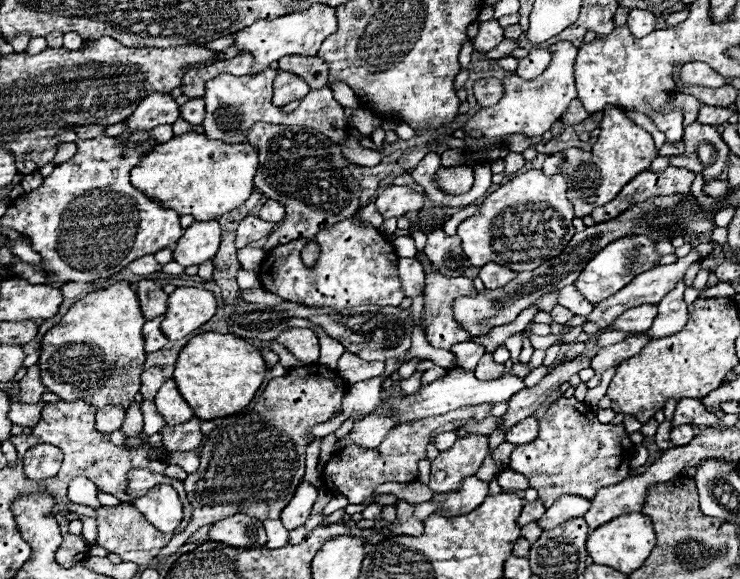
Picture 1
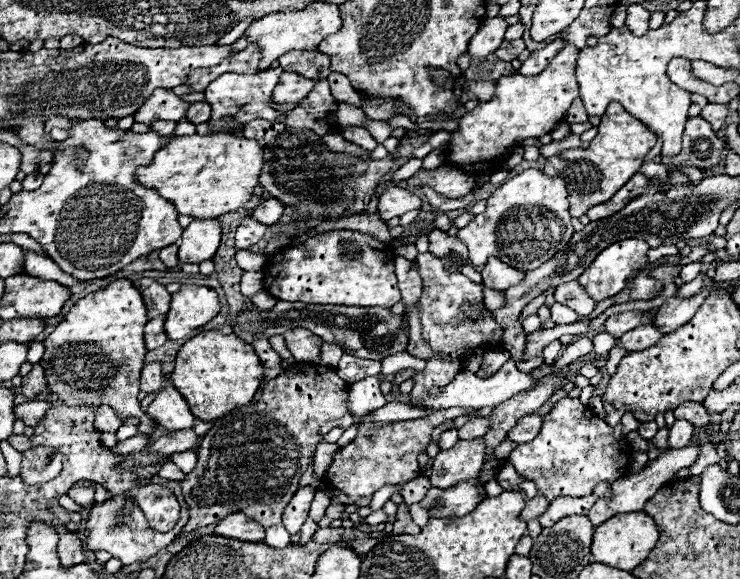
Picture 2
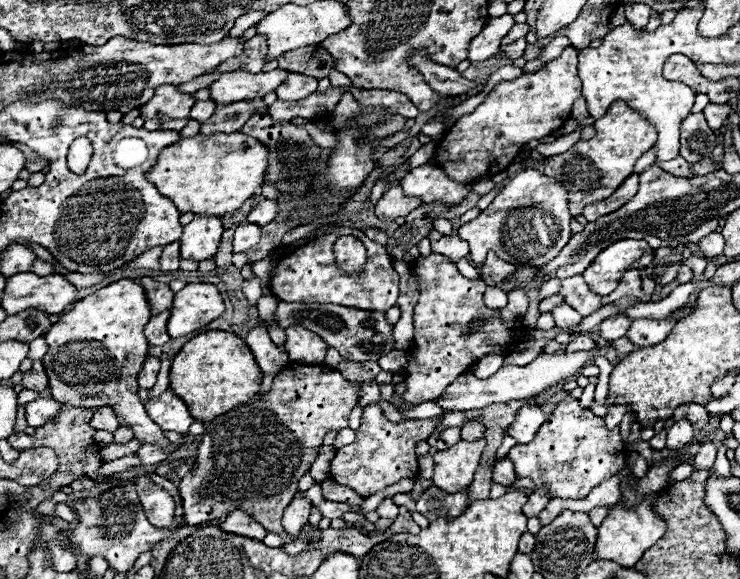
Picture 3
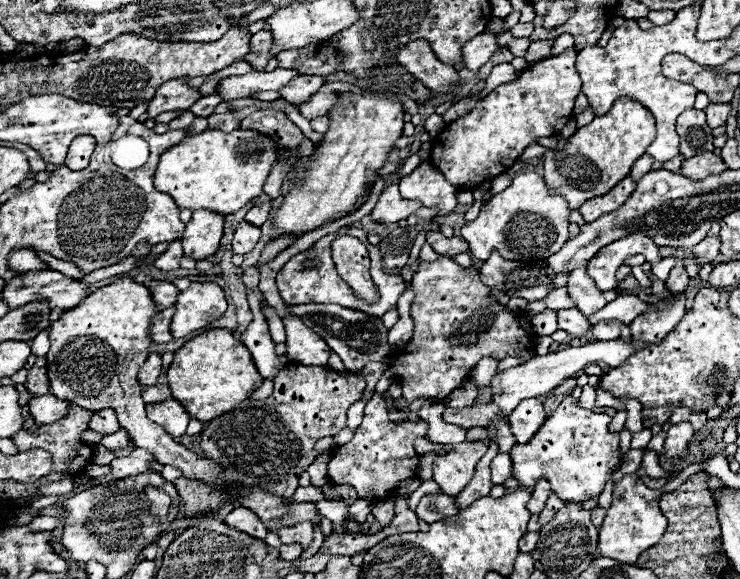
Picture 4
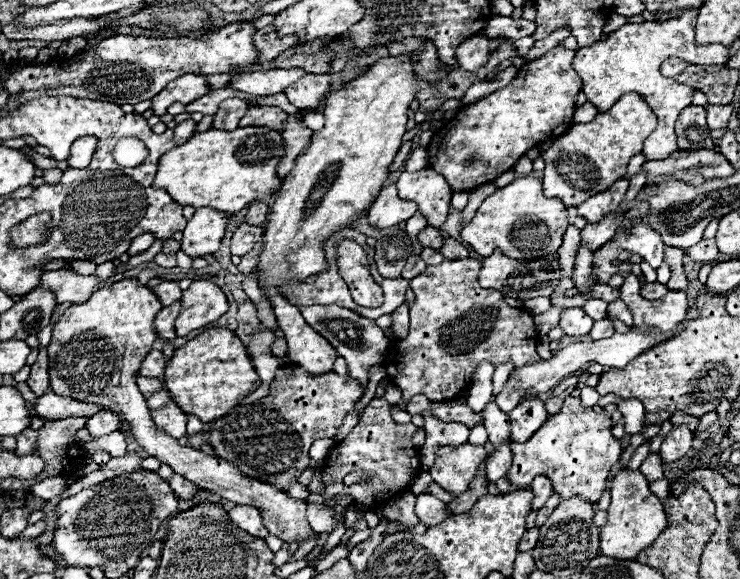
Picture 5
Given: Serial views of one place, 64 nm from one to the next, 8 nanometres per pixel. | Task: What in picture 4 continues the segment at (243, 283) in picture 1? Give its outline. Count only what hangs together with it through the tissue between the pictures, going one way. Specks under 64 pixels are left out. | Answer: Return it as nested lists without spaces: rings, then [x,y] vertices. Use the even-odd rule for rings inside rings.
[[[256,287],[255,289],[247,290],[246,294],[253,312],[253,320],[252,324],[246,328],[246,332],[242,334],[242,342],[250,350],[260,376],[264,380],[272,380],[276,376],[276,372],[288,364],[288,358],[278,356],[274,352],[274,340],[272,340],[272,336],[268,332],[268,324],[266,324],[266,319],[260,308],[261,291]]]

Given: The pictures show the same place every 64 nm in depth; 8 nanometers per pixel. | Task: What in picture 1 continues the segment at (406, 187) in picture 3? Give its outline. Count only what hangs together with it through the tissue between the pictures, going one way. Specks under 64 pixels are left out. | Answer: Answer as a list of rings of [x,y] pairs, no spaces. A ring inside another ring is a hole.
[[[470,166],[440,168],[436,172],[436,184],[446,194],[452,194],[452,196],[466,194],[474,184],[474,170]]]

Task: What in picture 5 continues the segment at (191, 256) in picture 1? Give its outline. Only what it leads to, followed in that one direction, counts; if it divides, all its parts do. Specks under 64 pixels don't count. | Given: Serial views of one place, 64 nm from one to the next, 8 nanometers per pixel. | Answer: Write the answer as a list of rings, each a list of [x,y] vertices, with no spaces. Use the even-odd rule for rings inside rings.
[[[196,208],[194,216],[188,220],[182,238],[182,250],[196,258],[214,254],[220,248],[220,240],[224,236],[228,222],[228,214],[212,210],[212,208]]]

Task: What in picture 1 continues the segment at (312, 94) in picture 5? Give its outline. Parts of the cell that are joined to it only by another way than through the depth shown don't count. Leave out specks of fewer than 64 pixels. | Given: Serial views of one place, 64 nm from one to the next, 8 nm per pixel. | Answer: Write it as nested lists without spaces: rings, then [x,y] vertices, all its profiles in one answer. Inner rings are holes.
[[[278,72],[274,80],[274,106],[284,106],[294,100],[302,100],[310,92],[310,86],[300,80],[300,76],[292,76],[292,72]]]

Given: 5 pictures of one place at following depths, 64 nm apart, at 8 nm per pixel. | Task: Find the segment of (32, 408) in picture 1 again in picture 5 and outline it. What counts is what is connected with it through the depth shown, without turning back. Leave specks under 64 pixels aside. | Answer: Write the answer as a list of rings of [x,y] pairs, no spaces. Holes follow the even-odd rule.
[[[48,392],[36,400],[36,416],[62,420],[68,416],[92,416],[100,410],[106,410],[98,404],[86,404],[80,400],[74,400],[70,396],[58,396],[54,392]]]

